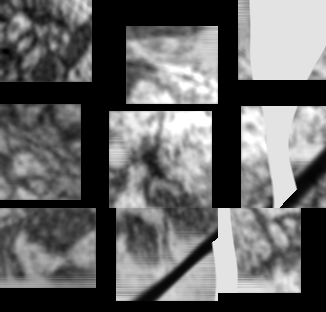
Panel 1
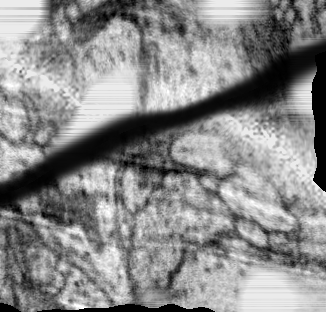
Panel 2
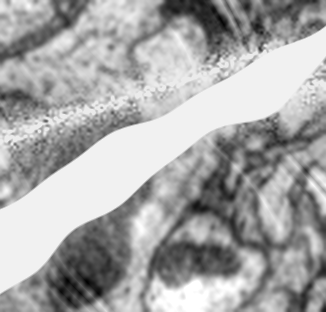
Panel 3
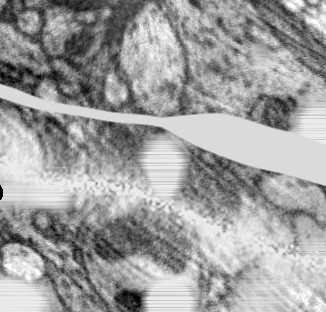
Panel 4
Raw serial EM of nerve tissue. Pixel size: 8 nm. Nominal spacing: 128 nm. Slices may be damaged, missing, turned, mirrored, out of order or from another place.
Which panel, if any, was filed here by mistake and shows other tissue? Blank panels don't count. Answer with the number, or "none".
none

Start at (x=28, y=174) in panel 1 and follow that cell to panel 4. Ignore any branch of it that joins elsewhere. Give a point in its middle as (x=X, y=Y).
(x=75, y=135)

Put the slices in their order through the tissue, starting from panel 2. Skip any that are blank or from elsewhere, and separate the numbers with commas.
2, 1, 4, 3

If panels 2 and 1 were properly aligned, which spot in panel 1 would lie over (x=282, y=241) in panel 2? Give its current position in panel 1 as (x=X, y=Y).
(x=288, y=221)

